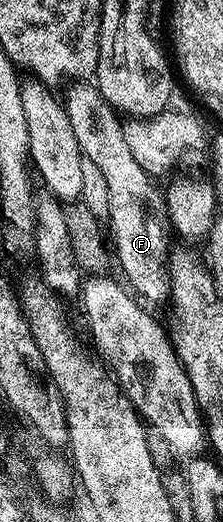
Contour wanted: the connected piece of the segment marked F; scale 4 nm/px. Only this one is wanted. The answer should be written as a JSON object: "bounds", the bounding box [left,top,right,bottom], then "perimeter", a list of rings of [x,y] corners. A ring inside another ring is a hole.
{"bounds":[63,83,171,303],"perimeter":[[[77,83],[70,89],[73,90],[70,91],[69,98],[64,98],[63,104],[71,119],[71,127],[75,130],[75,139],[79,139],[82,154],[100,168],[100,172],[107,183],[107,195],[103,200],[103,205],[109,208],[107,233],[111,238],[112,248],[115,250],[116,264],[118,266],[121,264],[128,288],[142,302],[150,303],[149,301],[165,300],[168,302],[171,297],[171,248],[169,249],[171,226],[169,224],[169,212],[165,206],[165,194],[160,188],[157,190],[153,186],[156,185],[154,178],[150,177],[143,167],[139,167],[138,160],[134,158],[130,145],[126,142],[122,118],[117,110],[107,103],[107,99],[103,99],[103,95],[98,91],[96,84]]]}

